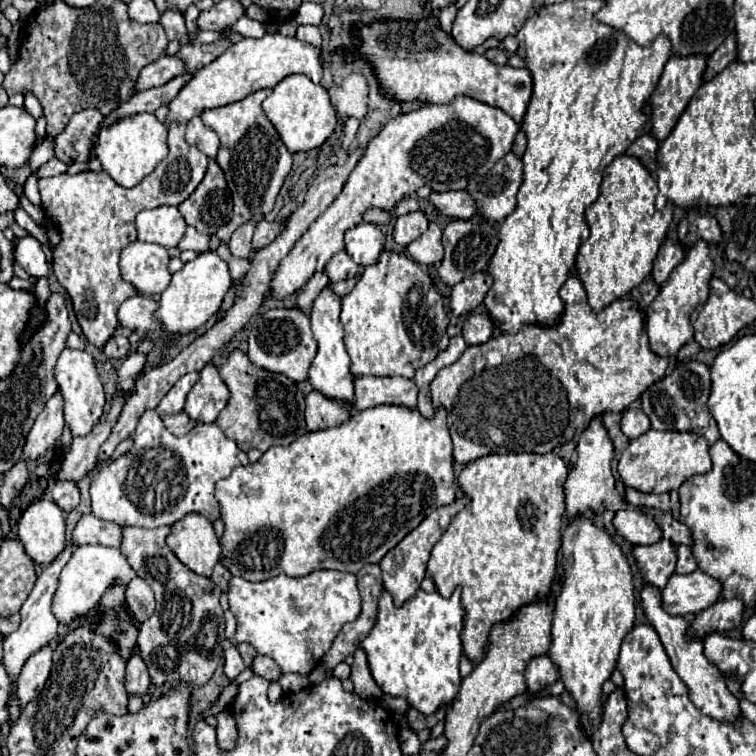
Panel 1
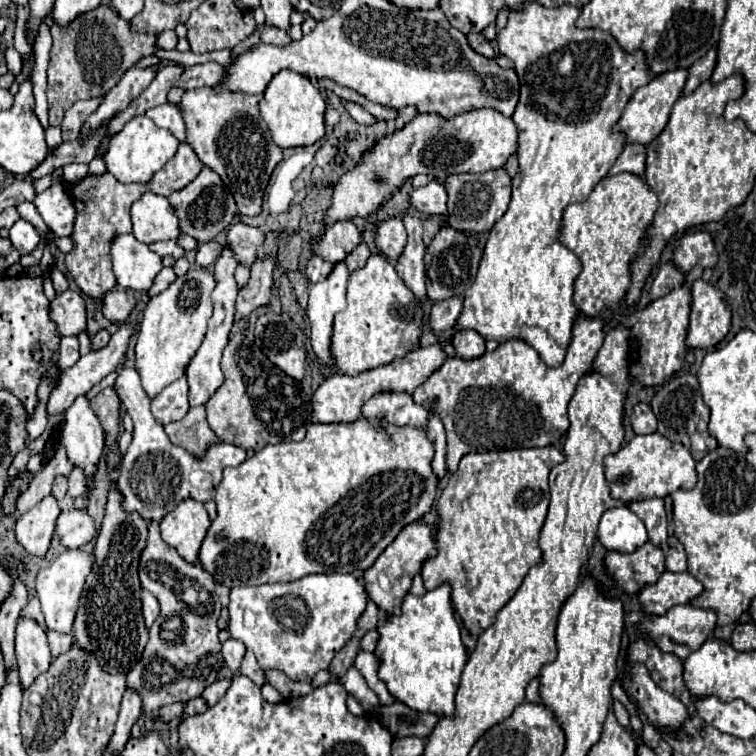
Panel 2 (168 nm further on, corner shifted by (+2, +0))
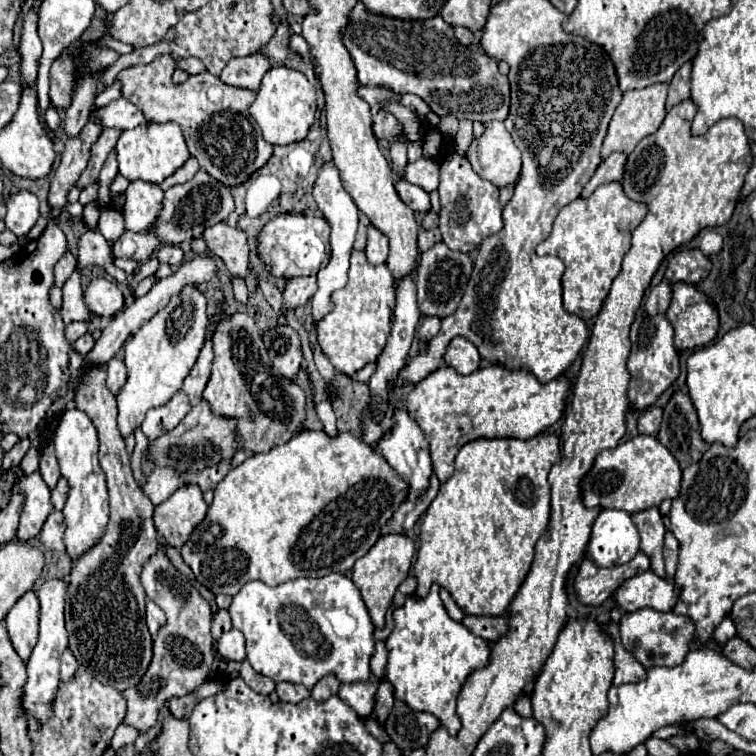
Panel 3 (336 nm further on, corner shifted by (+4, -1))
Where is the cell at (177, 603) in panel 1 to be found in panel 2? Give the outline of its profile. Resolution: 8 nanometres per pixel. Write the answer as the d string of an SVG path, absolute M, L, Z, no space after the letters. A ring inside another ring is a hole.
M149 523L149 537L147 547L141 553L139 561L139 579L141 587L149 589L159 605L161 613L159 619L149 629L149 643L139 659L139 663L127 675L127 687L133 685L141 689L143 697L143 711L153 713L163 705L177 703L177 701L191 701L203 693L207 685L217 679L217 671L223 665L221 657L221 641L217 637L219 627L217 619L221 615L221 603L215 597L215 581L213 577L197 565L187 563L179 553L169 547L159 535L159 523ZM199 591L207 591L211 595L209 605L199 601ZM179 617L181 633L175 639L165 639L163 629L167 629L169 619Z

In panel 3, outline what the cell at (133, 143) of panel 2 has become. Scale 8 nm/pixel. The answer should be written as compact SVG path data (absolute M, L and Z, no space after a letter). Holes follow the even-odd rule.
M173 122L165 124L143 124L133 130L121 132L117 140L117 158L119 158L119 172L127 180L145 180L161 184L167 176L179 170L189 158L187 144L183 140L183 132Z

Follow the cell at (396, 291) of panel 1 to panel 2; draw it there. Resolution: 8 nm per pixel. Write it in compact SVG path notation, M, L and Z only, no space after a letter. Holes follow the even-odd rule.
M383 253L371 255L363 269L351 273L347 309L335 315L331 337L335 365L343 373L361 373L389 365L393 359L405 357L409 351L419 349L427 321L429 315L425 313L423 303L411 293L389 259Z

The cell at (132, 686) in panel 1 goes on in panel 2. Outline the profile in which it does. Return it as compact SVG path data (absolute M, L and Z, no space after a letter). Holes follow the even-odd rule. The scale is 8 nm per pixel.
M127 689L121 701L121 711L119 711L119 719L115 725L115 735L109 741L109 749L121 749L121 745L125 745L125 741L131 735L131 727L133 723L139 719L143 709L143 701L137 689Z

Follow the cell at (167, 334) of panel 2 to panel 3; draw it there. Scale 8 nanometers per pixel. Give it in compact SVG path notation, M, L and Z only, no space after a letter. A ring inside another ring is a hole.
M187 286L125 342L127 380L115 394L119 410L117 424L123 438L133 434L141 426L145 414L151 408L163 406L181 390L183 378L191 372L205 342L205 306L207 300L201 294L201 290L197 286Z

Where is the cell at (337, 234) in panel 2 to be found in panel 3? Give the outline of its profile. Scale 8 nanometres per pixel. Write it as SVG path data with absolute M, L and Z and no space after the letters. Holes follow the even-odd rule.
M281 214L269 220L257 238L257 254L259 260L269 268L275 278L297 278L297 276L313 276L321 266L329 262L331 246L329 246L329 226L321 216L307 214Z

